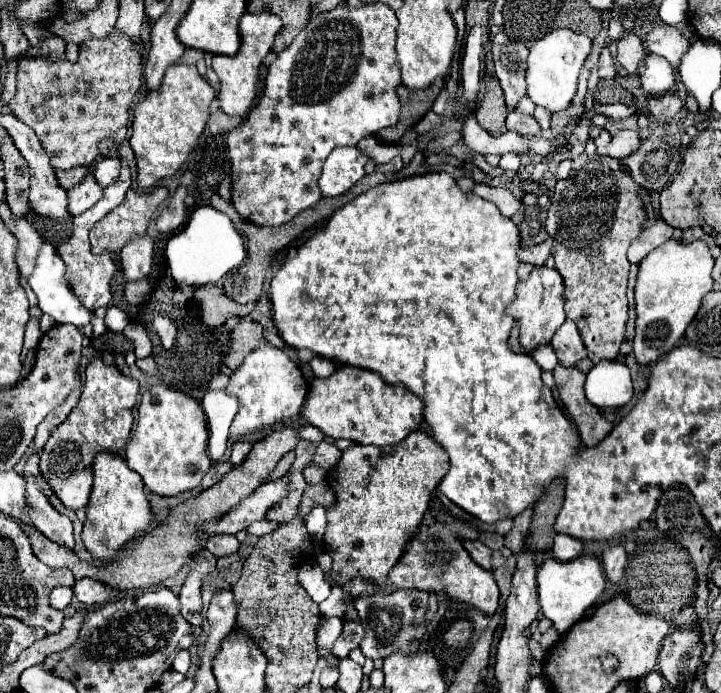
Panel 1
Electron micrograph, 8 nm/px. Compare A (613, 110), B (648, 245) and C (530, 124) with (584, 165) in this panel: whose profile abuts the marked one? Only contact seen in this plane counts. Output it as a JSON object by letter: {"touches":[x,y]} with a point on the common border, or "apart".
{"A":"apart","B":{"touches":[633,240]},"C":"apart"}

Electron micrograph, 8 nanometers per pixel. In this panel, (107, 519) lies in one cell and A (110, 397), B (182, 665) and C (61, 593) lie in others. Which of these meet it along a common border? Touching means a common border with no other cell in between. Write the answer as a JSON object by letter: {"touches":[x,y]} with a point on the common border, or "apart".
{"A":{"touches":[92,473]},"B":"apart","C":"apart"}

